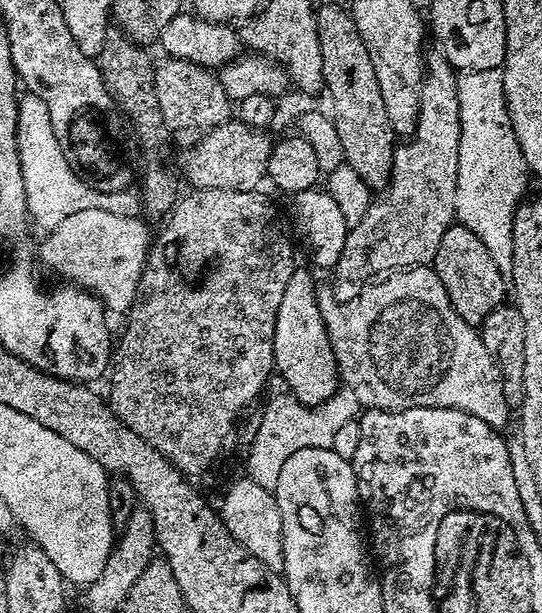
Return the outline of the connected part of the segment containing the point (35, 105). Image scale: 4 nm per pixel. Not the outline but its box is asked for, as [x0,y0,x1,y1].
[17,93,141,231]

